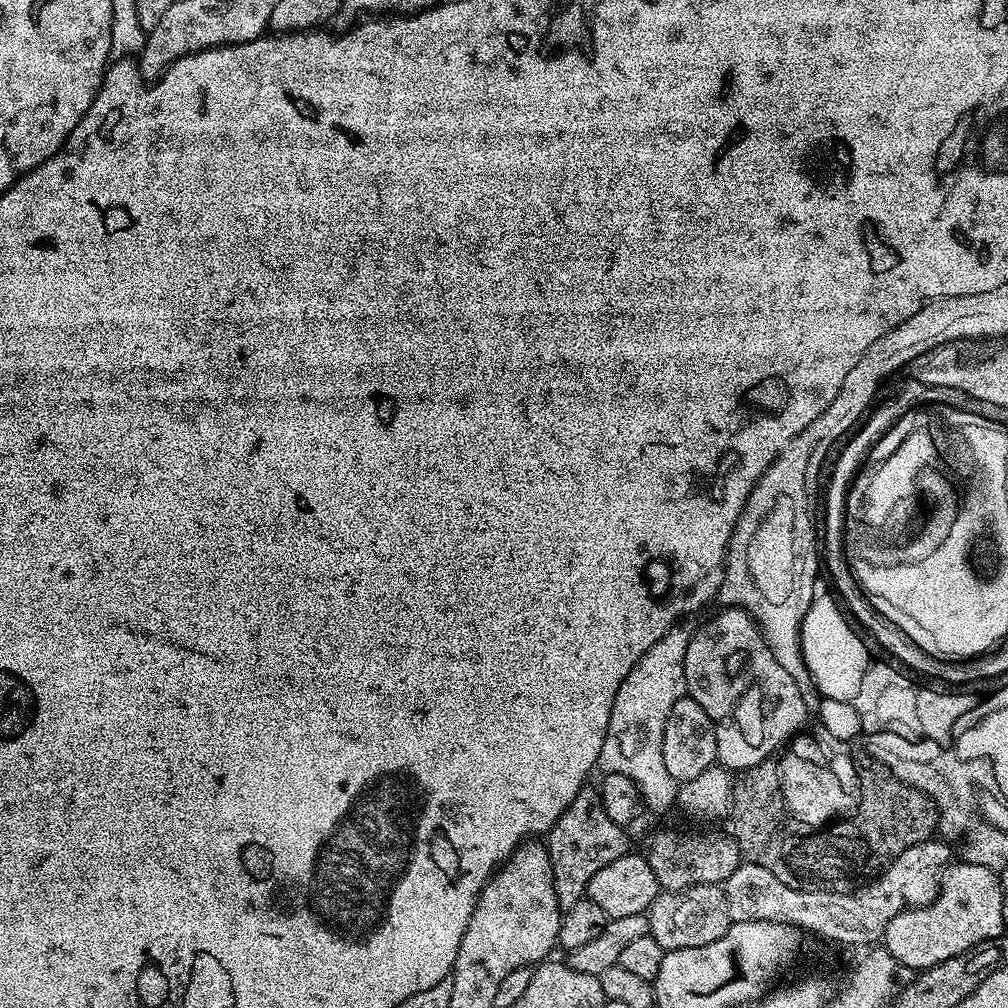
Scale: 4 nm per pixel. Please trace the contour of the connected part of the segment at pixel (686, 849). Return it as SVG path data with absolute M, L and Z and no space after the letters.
M676 828L658 829L648 840L646 855L650 862L650 870L654 870L654 878L658 878L661 889L666 892L678 892L699 884L723 885L742 863L740 847L736 845L735 839L725 832L679 832Z

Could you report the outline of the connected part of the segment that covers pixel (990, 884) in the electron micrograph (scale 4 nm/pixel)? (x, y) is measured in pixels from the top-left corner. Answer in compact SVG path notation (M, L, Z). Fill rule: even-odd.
M953 863L944 869L944 875L940 877L940 892L934 898L934 902L921 908L906 908L892 919L890 926L886 926L883 947L888 949L891 956L898 958L898 962L902 962L910 969L923 970L938 962L946 962L946 958L954 958L954 954L962 954L978 946L978 942L986 942L990 938L1005 935L1006 921L1002 918L1002 890L999 875L986 866L959 863Z

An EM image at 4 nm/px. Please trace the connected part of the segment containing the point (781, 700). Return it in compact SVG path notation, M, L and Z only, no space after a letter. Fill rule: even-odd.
M731 606L719 610L721 612L717 616L710 617L688 637L684 655L684 686L687 695L698 702L698 706L702 706L714 722L718 738L717 761L728 770L747 770L779 753L803 729L800 727L804 719L809 719L810 713L806 702L802 702L802 694L798 694L794 678L790 678L790 674L786 674L786 669L778 663L778 658L774 658L760 633L760 625L751 614L745 608Z

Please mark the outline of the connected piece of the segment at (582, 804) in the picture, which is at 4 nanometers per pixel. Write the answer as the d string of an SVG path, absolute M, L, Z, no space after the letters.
M584 787L574 802L570 802L570 806L546 834L550 866L554 870L554 894L561 909L585 899L590 878L594 878L602 866L610 866L610 862L629 855L628 836L624 832L627 831L622 825L606 814L606 806L602 806L602 798L595 787Z

